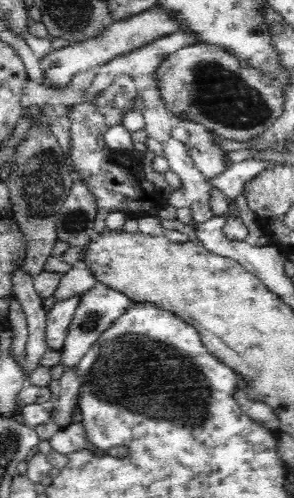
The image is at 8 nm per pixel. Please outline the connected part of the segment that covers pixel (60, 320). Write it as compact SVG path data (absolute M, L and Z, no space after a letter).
M75 296L60 302L48 310L45 328L47 348L61 351L73 320L75 309L81 302L81 296Z

